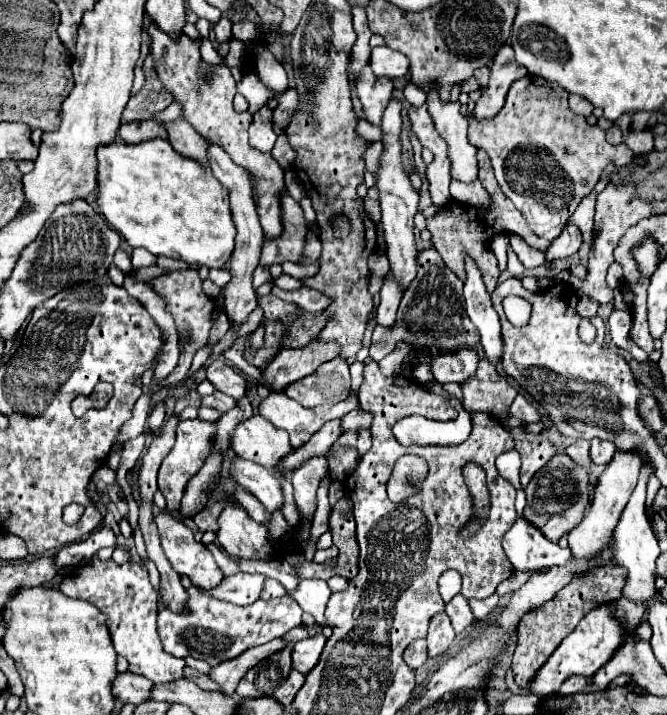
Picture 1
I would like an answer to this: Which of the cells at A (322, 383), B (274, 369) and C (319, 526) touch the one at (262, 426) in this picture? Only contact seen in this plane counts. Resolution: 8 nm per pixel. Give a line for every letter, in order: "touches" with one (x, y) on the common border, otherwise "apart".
A: apart
B: apart
C: apart

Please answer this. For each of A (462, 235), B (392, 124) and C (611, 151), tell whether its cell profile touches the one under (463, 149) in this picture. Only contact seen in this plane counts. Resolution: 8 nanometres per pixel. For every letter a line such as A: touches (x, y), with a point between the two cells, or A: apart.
A: touches (477, 164)
B: apart
C: touches (468, 135)

